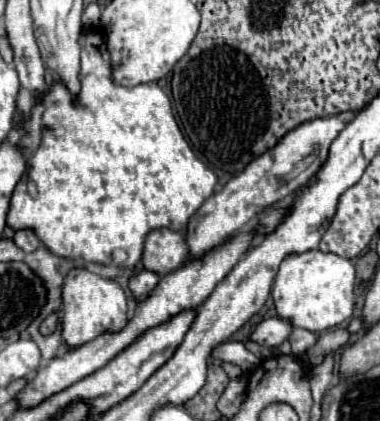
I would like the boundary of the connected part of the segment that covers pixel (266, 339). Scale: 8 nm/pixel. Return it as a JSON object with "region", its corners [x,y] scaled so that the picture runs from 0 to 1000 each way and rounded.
{"region":[[[700,755],[668,784],[663,808],[700,822],[737,822],[747,808],[763,803],[763,793],[768,793],[768,770],[758,770],[742,755]]]}

